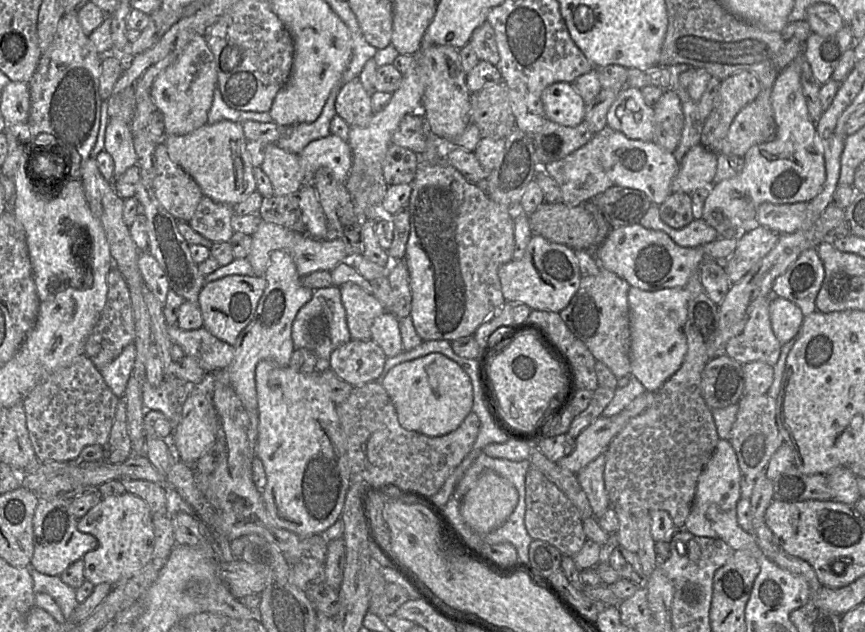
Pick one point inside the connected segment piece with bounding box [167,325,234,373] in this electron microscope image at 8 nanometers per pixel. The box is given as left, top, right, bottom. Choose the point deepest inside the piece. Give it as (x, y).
(212, 354)

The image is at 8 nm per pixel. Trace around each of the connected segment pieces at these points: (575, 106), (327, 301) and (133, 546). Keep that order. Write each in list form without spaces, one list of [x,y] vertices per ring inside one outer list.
[[[556,82],[547,86],[541,100],[548,120],[564,126],[577,126],[584,121],[586,103],[572,83]]]
[[[331,285],[313,291],[312,298],[300,308],[294,318],[291,336],[295,350],[305,348],[315,354],[318,359],[316,371],[330,369],[331,353],[351,340],[339,286]]]
[[[124,492],[102,497],[78,520],[77,528],[98,540],[98,546],[83,556],[85,580],[95,586],[101,583],[117,585],[133,576],[152,559],[155,540],[152,514],[147,503],[137,495]]]

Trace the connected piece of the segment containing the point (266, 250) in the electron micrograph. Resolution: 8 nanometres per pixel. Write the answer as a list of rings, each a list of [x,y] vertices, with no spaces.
[[[263,220],[251,236],[252,245],[246,259],[252,266],[255,275],[264,275],[271,253],[276,250],[284,250],[292,257],[300,276],[317,270],[331,271],[350,257],[349,245],[342,238],[319,240],[312,238],[306,232],[293,231]]]

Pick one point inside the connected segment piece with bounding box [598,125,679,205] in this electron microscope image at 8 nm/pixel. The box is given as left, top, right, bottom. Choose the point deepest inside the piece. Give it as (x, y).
(643, 165)

